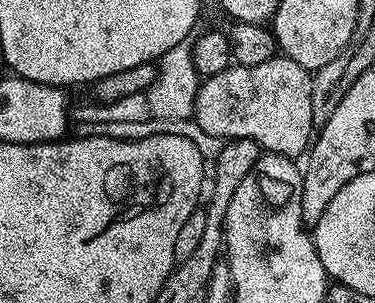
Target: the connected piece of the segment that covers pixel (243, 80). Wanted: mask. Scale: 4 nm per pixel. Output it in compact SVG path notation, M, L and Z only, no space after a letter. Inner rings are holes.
M278 54L257 66L232 64L227 70L209 76L199 87L195 111L195 121L209 136L218 140L255 141L266 153L279 154L290 158L301 157L312 143L317 119L312 107L312 71L284 54Z

